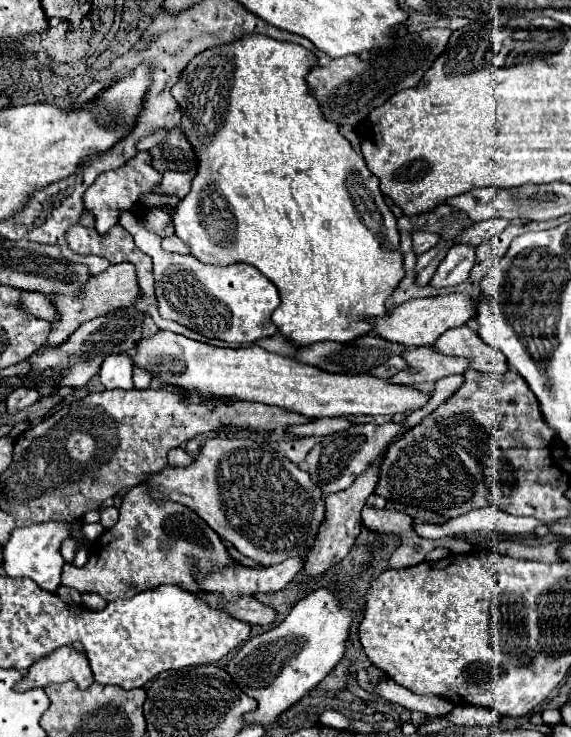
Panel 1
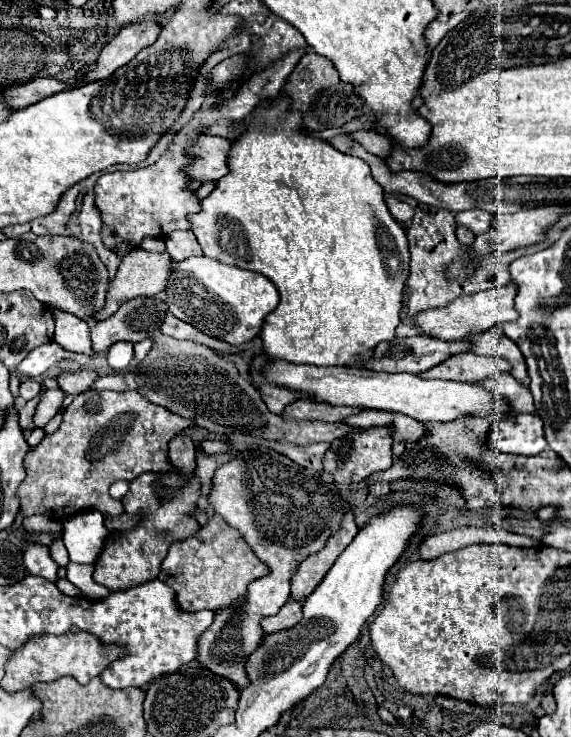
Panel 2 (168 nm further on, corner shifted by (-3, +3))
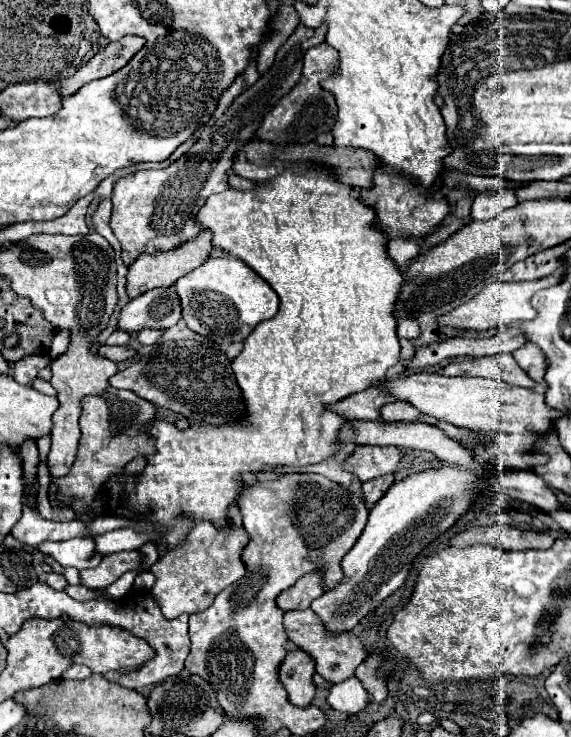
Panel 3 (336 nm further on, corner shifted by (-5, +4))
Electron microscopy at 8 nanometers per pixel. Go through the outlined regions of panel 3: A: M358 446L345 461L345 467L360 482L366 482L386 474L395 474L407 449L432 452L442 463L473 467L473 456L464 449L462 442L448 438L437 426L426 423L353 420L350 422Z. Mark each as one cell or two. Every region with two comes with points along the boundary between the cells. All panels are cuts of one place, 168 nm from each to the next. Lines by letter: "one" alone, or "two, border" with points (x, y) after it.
A: two, border (358, 445), (396, 445), (403, 450)

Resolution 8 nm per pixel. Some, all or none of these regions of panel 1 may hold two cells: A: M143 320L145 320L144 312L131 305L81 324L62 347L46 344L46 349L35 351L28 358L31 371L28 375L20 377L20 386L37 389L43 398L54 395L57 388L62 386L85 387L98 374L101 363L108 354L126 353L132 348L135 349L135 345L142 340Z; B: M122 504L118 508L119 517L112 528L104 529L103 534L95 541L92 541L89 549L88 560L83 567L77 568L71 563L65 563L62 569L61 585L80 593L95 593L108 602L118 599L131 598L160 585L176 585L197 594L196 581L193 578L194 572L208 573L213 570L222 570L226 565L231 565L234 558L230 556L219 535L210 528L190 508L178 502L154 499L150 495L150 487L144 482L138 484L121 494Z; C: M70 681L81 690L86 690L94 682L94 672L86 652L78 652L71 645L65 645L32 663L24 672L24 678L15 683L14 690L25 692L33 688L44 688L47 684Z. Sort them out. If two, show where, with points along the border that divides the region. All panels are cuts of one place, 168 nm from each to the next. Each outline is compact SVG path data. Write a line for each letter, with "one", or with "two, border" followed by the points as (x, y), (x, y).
A: one
B: one
C: one

